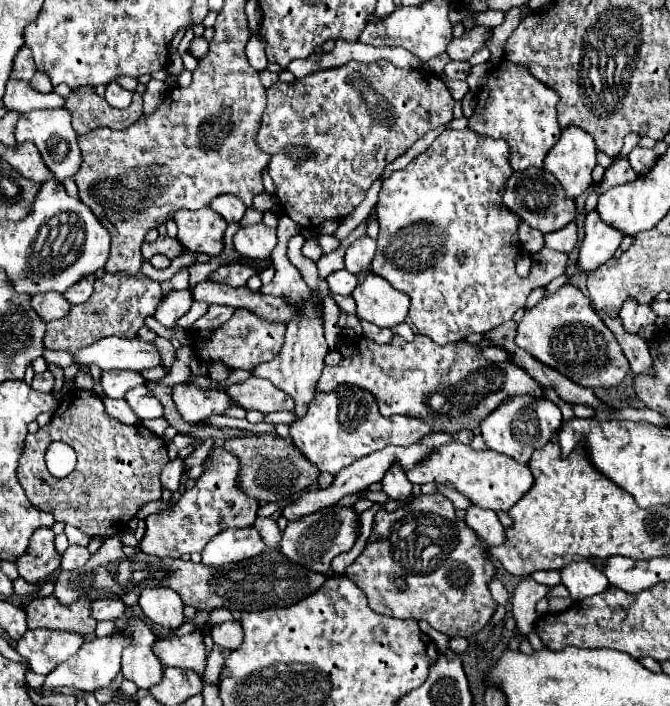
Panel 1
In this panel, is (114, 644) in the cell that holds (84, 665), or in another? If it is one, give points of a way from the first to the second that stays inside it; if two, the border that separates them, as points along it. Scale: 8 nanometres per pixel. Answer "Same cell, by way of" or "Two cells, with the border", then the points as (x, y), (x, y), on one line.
Same cell, by way of (99, 655)

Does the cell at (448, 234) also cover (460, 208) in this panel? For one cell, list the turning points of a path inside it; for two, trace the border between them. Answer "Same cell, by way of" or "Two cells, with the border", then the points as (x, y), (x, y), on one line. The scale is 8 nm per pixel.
Same cell, by way of (458, 223)

